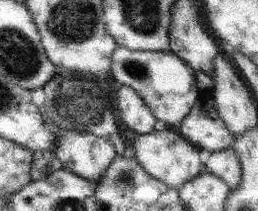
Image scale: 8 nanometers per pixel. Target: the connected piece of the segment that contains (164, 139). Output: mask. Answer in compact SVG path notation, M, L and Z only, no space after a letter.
M163 125L163 129L159 131L153 130L149 134L139 134L133 148L139 166L142 166L149 176L164 182L171 188L179 189L185 181L206 172L206 165L199 157L199 149L183 138L175 128Z

